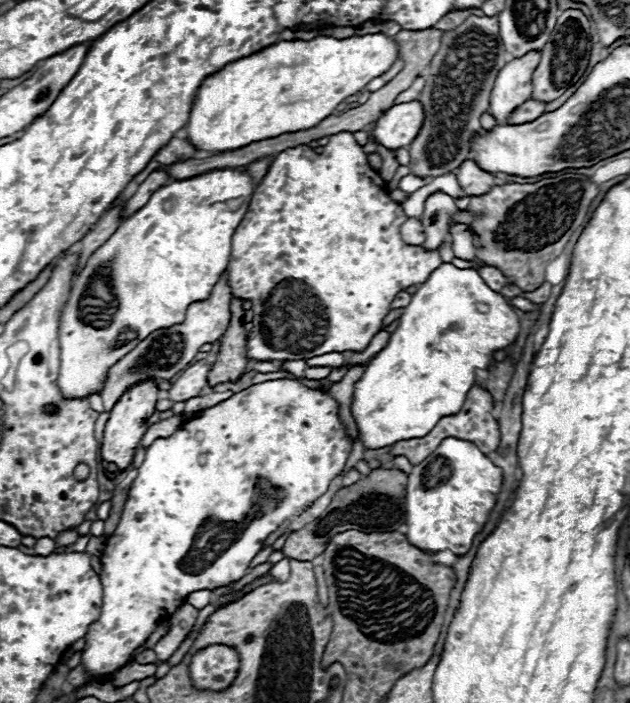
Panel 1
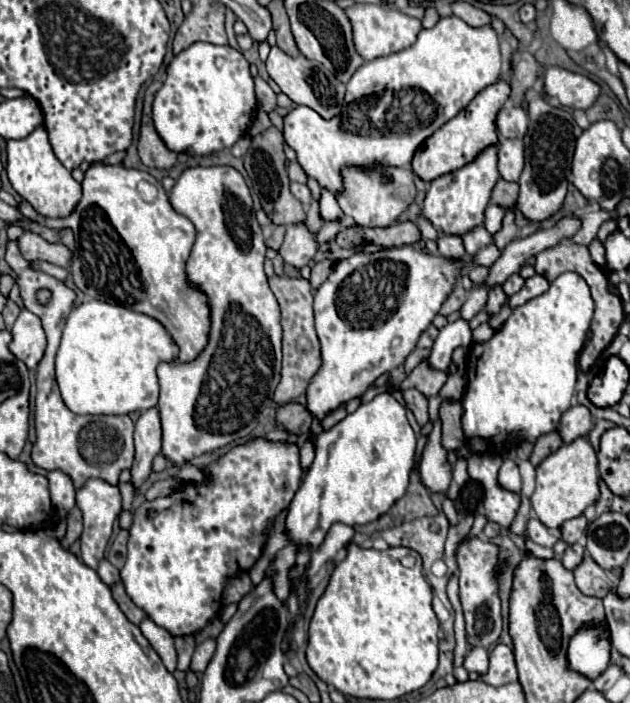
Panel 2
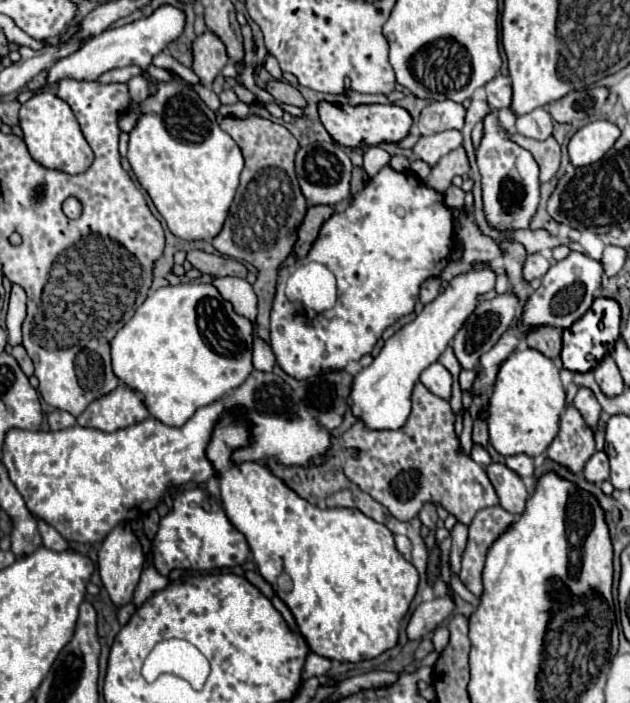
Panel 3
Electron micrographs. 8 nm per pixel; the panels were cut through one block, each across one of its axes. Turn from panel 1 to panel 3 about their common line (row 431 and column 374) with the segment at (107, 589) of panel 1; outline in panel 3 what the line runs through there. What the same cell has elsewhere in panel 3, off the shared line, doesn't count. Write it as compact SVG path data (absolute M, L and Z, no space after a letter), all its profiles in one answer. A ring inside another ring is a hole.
M390 166L382 168L366 182L364 190L356 194L354 202L344 212L334 214L324 222L318 242L314 242L310 254L304 258L304 262L320 262L336 274L336 280L340 282L336 306L316 314L306 312L300 304L288 302L284 296L284 278L288 270L282 270L270 314L270 344L280 368L296 380L308 380L322 370L340 370L350 360L360 360L370 354L388 326L414 312L420 284L442 274L454 252L454 238L452 210L446 208L442 194L426 188L412 172L394 172Z

